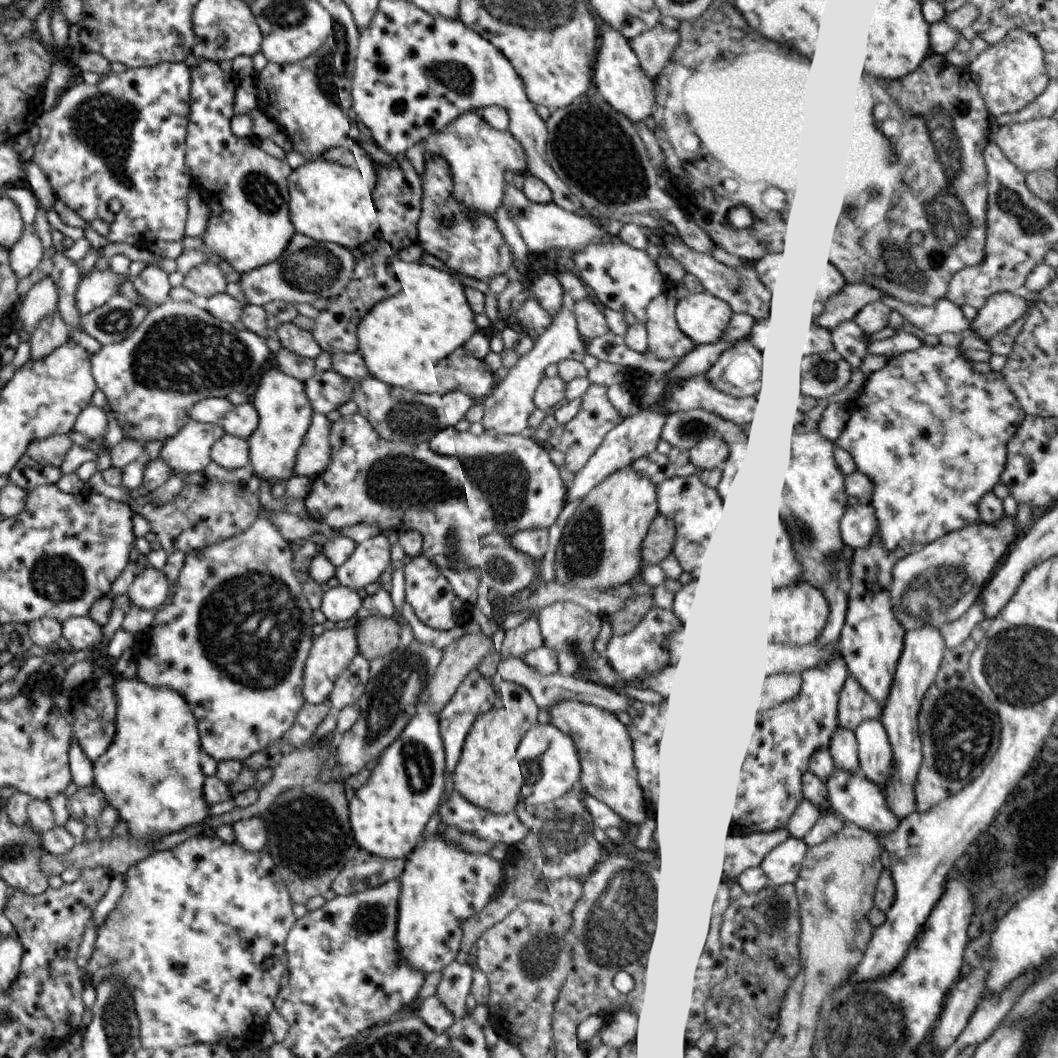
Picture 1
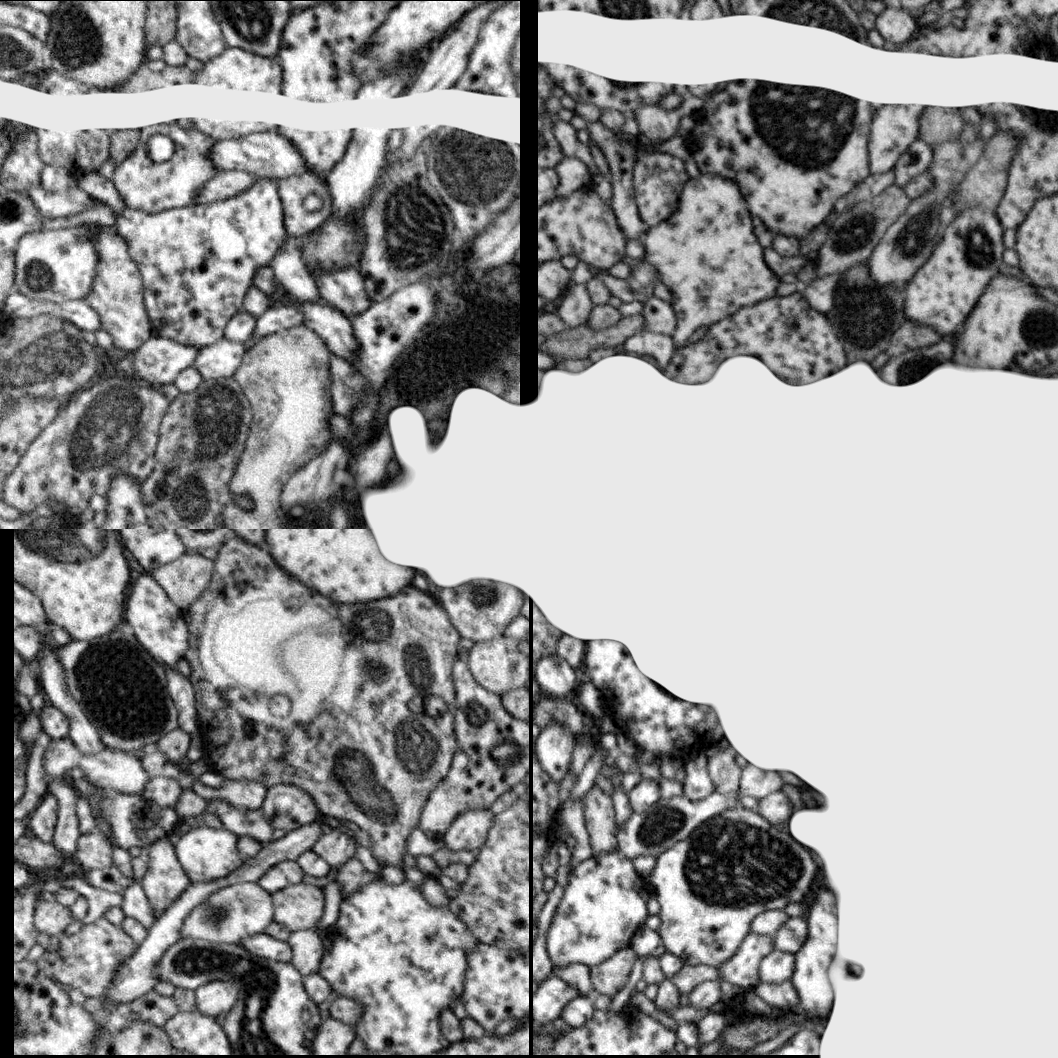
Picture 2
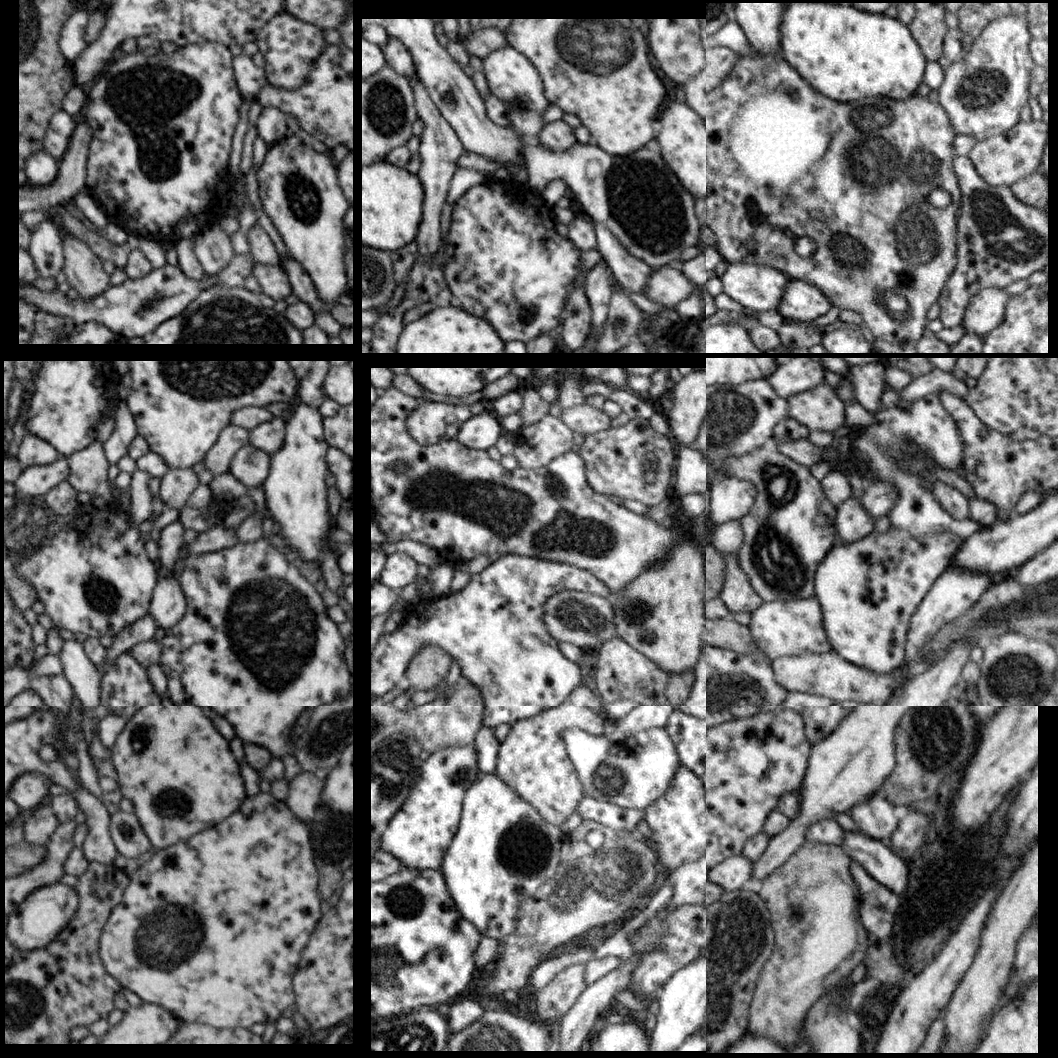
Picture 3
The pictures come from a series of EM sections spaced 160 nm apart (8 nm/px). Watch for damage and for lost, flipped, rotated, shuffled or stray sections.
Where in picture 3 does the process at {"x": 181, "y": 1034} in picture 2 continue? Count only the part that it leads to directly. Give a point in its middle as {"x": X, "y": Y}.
{"x": 738, "y": 593}

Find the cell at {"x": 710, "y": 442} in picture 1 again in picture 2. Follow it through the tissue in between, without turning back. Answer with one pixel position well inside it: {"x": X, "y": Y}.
{"x": 216, "y": 998}

